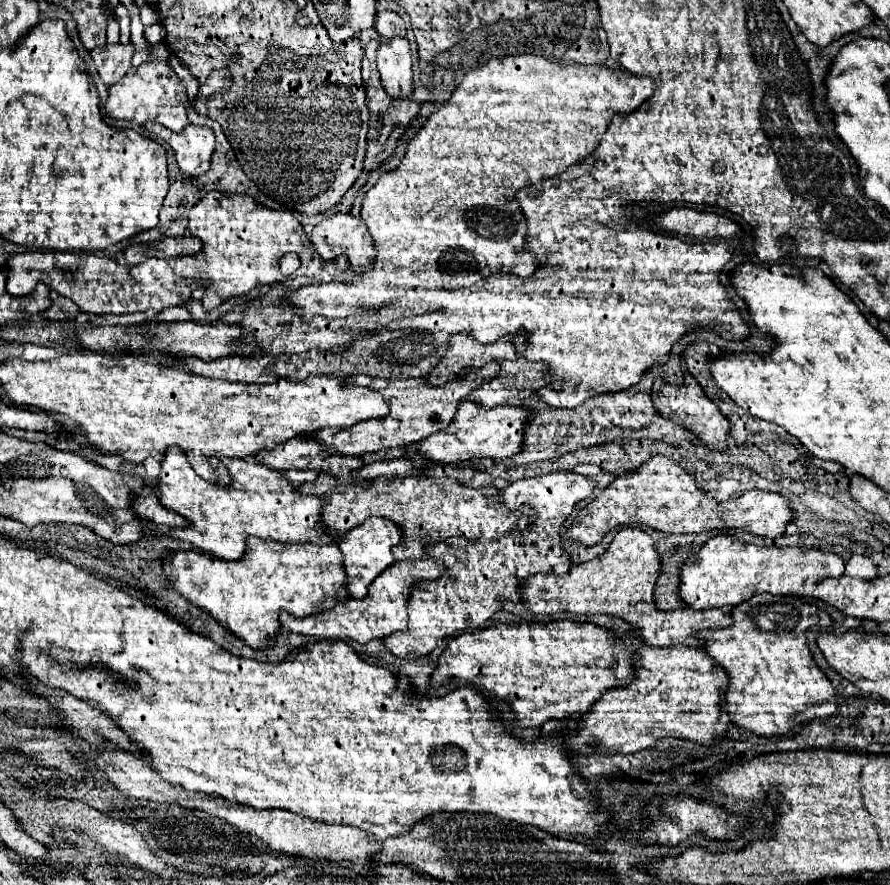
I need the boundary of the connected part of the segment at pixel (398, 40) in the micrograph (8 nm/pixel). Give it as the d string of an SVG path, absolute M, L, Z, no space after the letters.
M401 36L379 42L377 50L377 68L381 74L381 84L393 98L407 98L413 92L413 74L411 74L411 54L409 42Z

